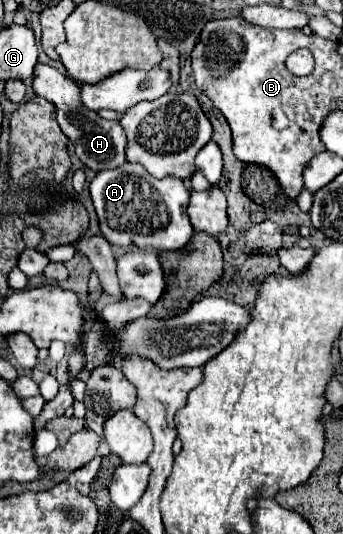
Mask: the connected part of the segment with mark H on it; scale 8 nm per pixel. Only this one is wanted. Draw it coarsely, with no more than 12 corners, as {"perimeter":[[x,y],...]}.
{"perimeter":[[36,64],[32,90],[56,120],[86,168],[126,162],[116,120],[84,110],[80,86]]}

